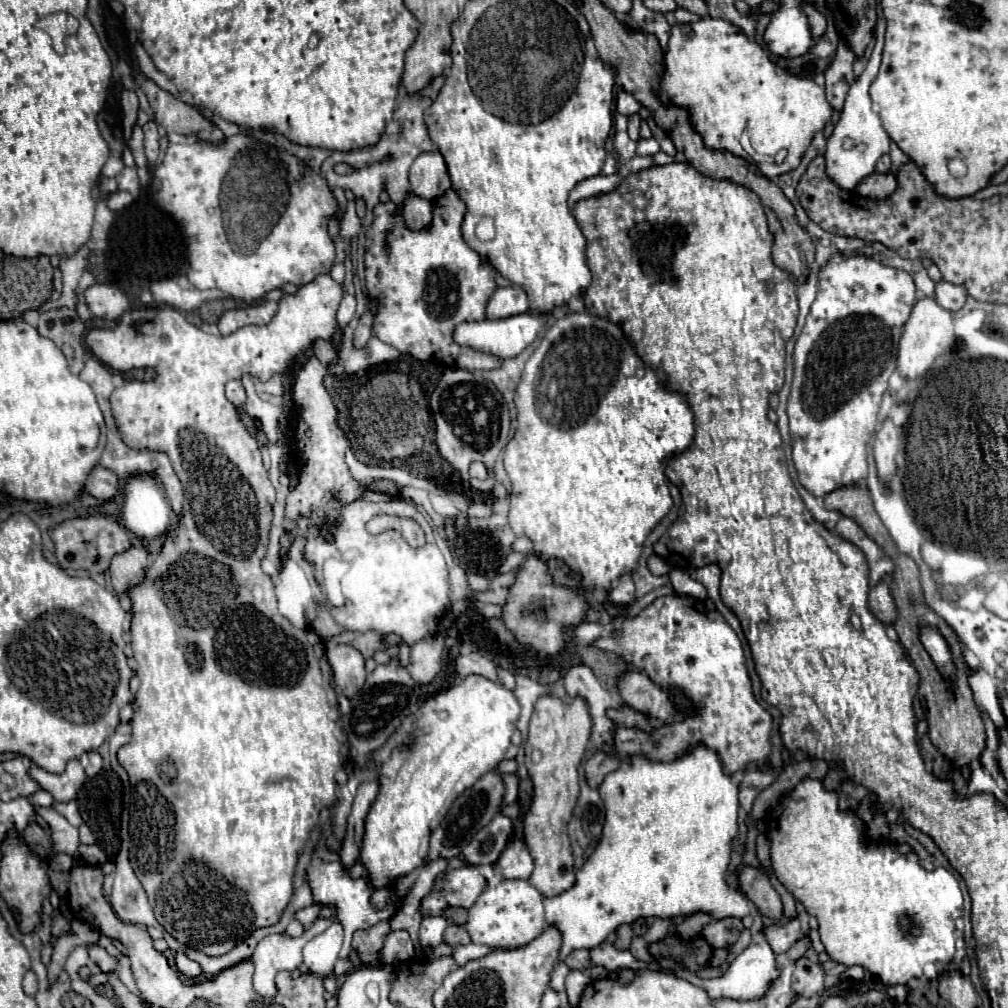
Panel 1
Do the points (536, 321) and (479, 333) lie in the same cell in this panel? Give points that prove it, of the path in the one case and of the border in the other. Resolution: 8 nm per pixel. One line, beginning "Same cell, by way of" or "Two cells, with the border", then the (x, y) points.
Same cell, by way of (515, 323), (508, 342)

